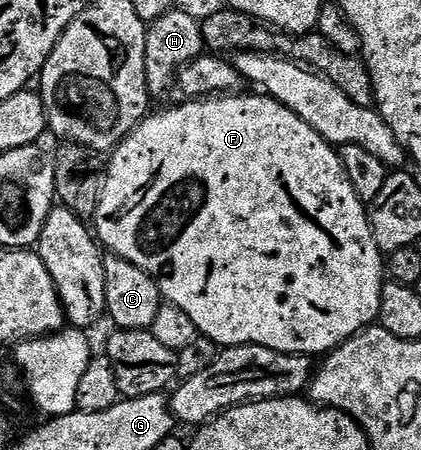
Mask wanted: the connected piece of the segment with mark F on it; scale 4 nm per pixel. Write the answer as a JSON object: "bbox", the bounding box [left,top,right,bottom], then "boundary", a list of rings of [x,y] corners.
{"bbox":[94,92,386,356],"boundary":[[[233,92],[223,100],[188,100],[183,103],[185,105],[184,110],[164,110],[161,112],[160,118],[145,117],[143,123],[137,126],[135,131],[129,134],[117,149],[111,151],[112,174],[110,170],[104,176],[104,199],[98,204],[98,212],[94,219],[94,233],[111,253],[119,254],[122,260],[130,260],[130,264],[146,271],[160,285],[161,299],[167,305],[182,308],[186,312],[186,316],[190,316],[194,320],[194,328],[197,332],[203,337],[214,340],[217,346],[221,348],[261,346],[262,348],[274,348],[278,352],[286,352],[287,354],[307,354],[309,356],[320,354],[319,356],[324,356],[343,344],[347,338],[358,333],[359,330],[365,330],[367,326],[371,326],[377,321],[380,301],[382,300],[382,288],[386,281],[386,258],[385,255],[377,251],[376,241],[368,225],[367,213],[362,212],[362,203],[353,195],[352,185],[345,179],[344,169],[338,164],[337,151],[330,148],[329,143],[323,141],[320,135],[314,134],[312,129],[304,125],[303,120],[296,117],[294,112],[283,109],[280,103],[266,100],[265,95],[260,92],[252,92],[256,94],[244,93]]]}

